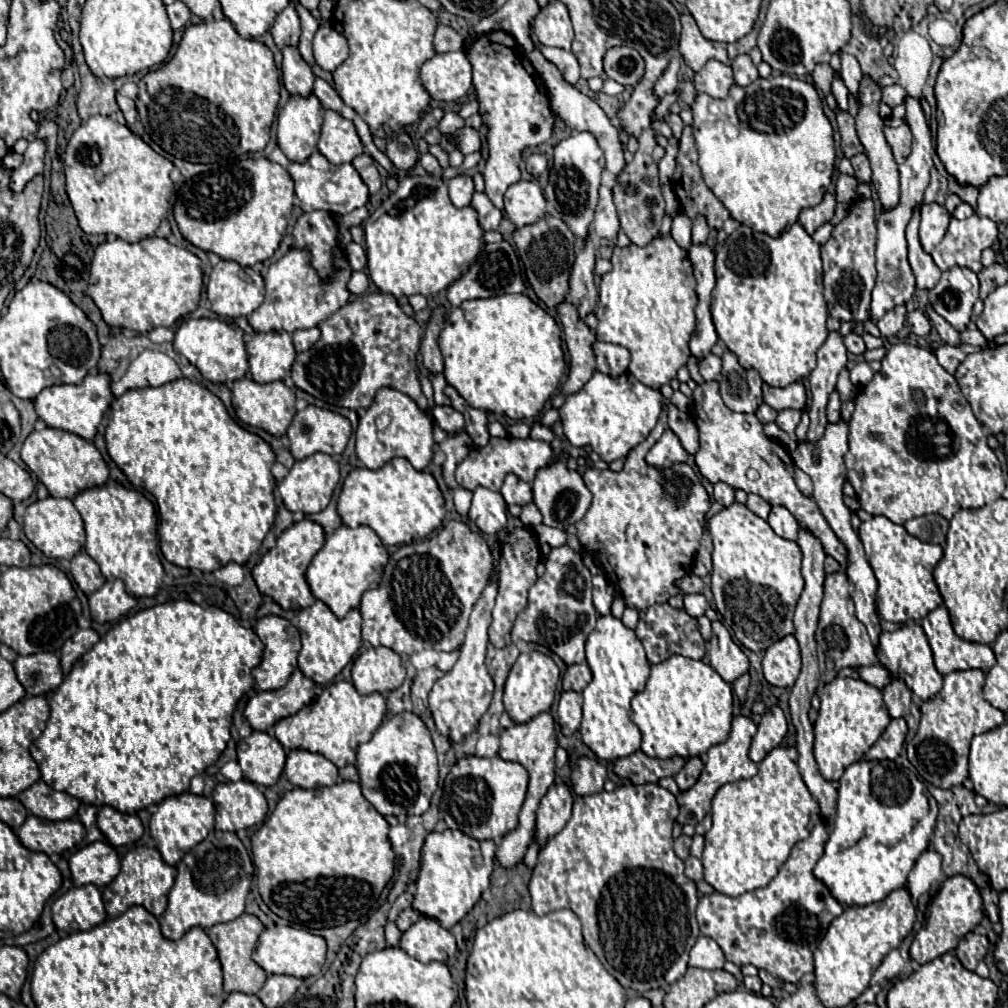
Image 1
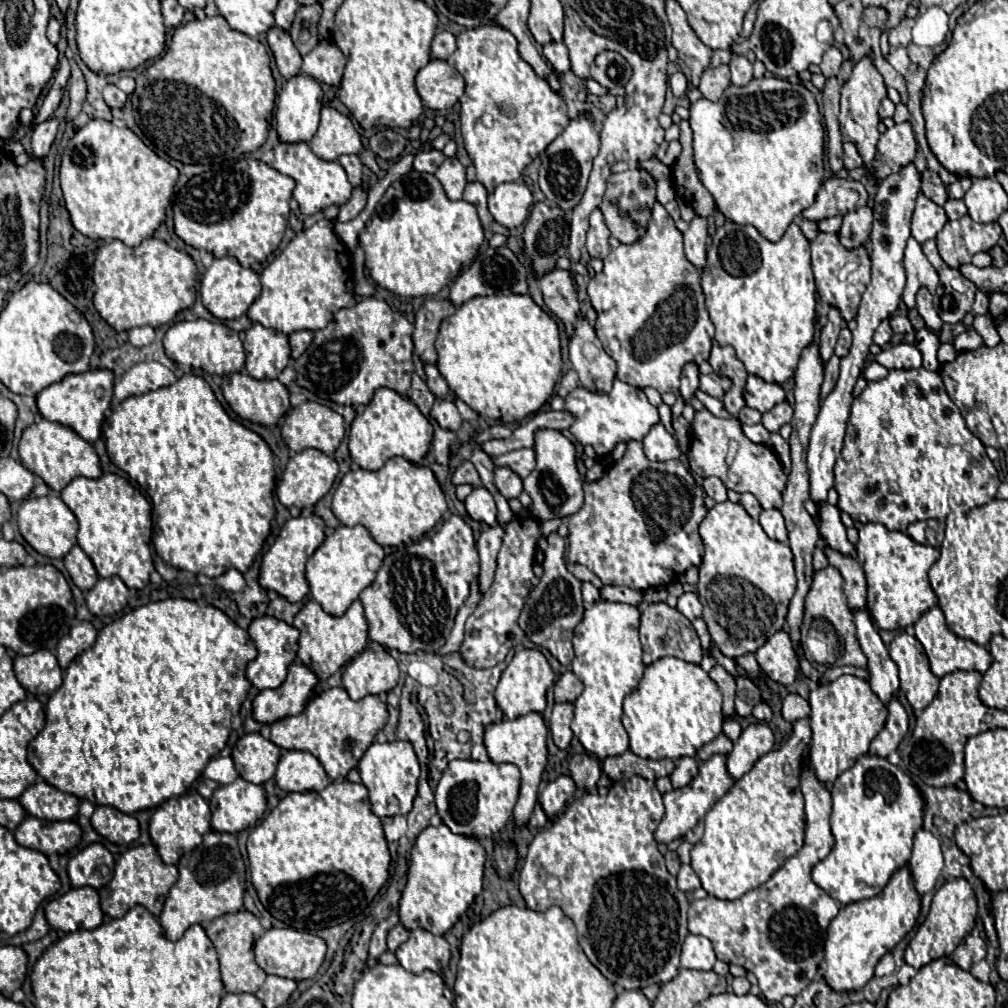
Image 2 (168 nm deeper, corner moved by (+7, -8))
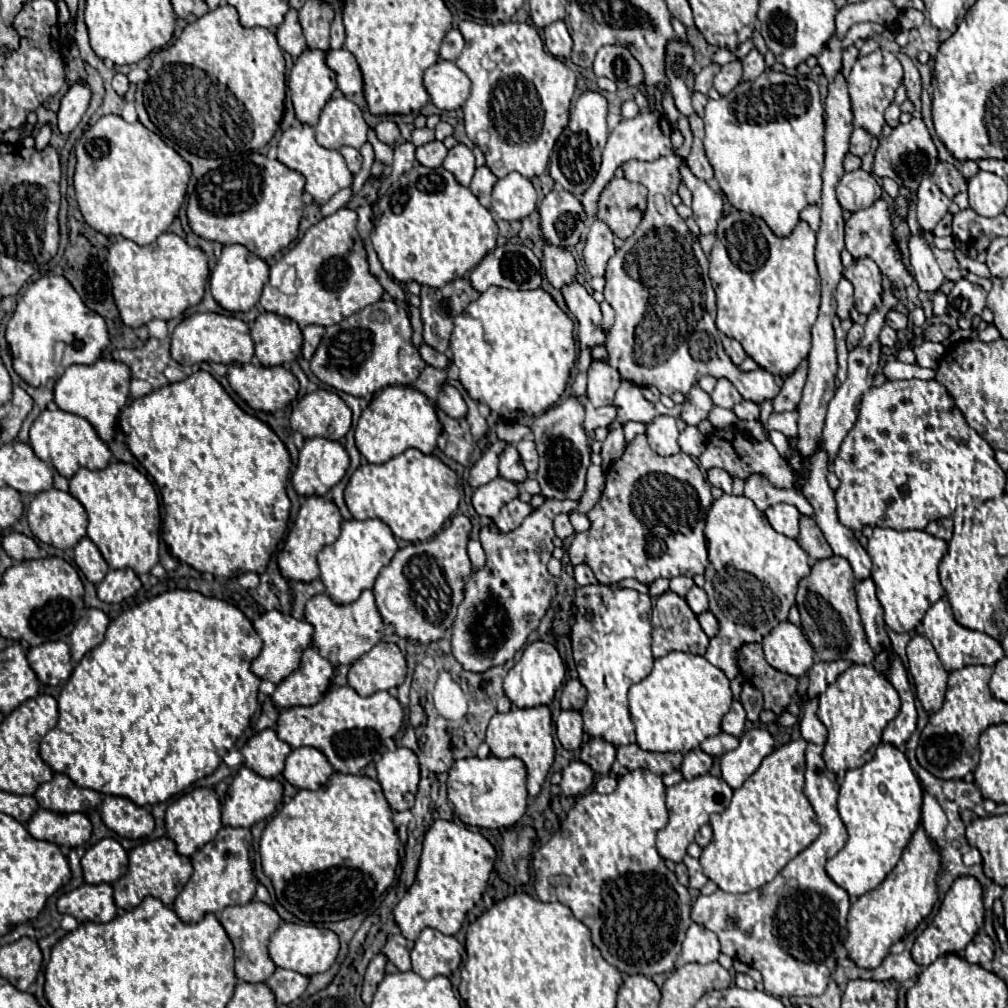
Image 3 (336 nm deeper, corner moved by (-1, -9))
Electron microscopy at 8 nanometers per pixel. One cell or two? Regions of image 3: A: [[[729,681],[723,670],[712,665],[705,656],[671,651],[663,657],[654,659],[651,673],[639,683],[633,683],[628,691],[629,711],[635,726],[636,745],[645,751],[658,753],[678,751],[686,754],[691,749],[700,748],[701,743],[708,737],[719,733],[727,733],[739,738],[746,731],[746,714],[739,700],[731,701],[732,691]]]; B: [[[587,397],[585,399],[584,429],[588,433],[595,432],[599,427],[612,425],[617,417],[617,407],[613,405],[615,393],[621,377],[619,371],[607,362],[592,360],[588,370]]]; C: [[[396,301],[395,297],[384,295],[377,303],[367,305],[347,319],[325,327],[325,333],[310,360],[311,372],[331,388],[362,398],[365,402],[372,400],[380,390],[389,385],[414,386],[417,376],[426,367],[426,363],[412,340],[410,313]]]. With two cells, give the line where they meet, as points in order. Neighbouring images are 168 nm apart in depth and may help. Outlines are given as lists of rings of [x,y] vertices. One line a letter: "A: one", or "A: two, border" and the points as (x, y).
A: two, border (732, 702), (719, 721), (719, 728), (722, 732)
B: two, border (589, 398), (596, 407), (612, 404)
C: one

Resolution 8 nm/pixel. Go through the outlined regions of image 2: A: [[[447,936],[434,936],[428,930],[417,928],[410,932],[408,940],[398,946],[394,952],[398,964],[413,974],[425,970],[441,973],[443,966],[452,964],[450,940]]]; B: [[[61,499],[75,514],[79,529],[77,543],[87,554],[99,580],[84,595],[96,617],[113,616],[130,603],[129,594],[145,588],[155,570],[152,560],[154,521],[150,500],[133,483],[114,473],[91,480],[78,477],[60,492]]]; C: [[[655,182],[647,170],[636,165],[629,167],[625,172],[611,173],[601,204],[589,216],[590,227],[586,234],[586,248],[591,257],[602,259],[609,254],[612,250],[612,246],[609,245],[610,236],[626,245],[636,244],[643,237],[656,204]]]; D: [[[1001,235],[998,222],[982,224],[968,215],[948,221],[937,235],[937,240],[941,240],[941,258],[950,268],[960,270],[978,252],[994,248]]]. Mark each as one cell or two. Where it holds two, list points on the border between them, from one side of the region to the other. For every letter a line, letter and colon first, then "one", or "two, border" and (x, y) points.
A: one
B: two, border (99, 579), (115, 575), (131, 592)
C: two, border (598, 206), (604, 221), (610, 235)
D: one

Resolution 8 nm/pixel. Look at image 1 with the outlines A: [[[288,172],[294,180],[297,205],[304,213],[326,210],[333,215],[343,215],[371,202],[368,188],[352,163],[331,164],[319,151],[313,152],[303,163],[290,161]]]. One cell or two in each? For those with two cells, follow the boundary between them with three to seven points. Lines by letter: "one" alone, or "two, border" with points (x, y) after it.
A: one

